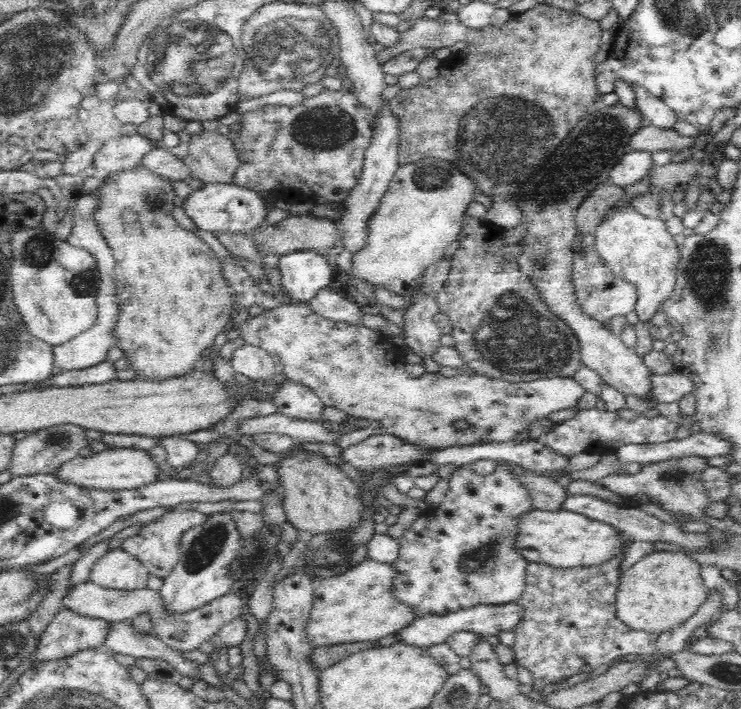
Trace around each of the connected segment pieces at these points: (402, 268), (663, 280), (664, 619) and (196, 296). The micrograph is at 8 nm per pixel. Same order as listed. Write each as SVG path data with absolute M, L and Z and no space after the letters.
M428 157L418 163L401 166L390 181L377 210L364 226L364 244L360 246L360 250L352 253L352 274L348 277L338 275L340 286L343 287L345 282L358 280L370 286L375 294L378 291L394 294L413 292L426 270L430 266L436 266L443 259L448 245L458 240L463 228L463 215L467 212L468 204L473 201L474 191L470 178L454 171L448 162Z
M632 208L606 214L591 238L610 271L636 291L635 312L640 320L651 319L676 292L678 268L682 262L680 244L666 228L666 221L648 218Z
M678 549L655 550L642 557L622 575L616 599L618 617L634 631L658 634L686 622L710 592L701 568L701 562L692 553Z
M144 165L104 176L104 185L94 192L97 196L94 218L116 260L114 278L121 313L115 335L126 352L124 357L131 362L130 367L137 371L136 377L168 378L184 374L199 366L202 352L225 330L233 315L235 298L224 275L224 263L208 242L176 222L174 210L180 199L170 179L160 177Z

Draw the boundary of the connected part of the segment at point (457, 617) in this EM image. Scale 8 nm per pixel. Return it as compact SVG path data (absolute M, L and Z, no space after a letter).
M515 602L504 606L482 605L465 608L444 615L426 614L412 625L394 634L398 644L426 649L427 647L447 643L450 636L460 632L470 632L478 636L499 636L501 632L514 630L521 618L521 608Z

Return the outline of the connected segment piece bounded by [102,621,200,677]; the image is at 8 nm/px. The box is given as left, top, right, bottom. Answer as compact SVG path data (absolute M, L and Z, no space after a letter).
M125 622L110 623L107 627L107 638L102 648L108 653L122 654L128 657L164 659L174 665L184 677L200 676L197 665L184 660L182 654L169 648L161 639L140 633Z

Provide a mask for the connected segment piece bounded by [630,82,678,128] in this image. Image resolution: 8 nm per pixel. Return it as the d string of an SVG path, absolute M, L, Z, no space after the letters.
M630 82L636 96L637 109L652 121L652 125L660 128L673 128L678 121L677 114L660 100L653 92L637 82Z

